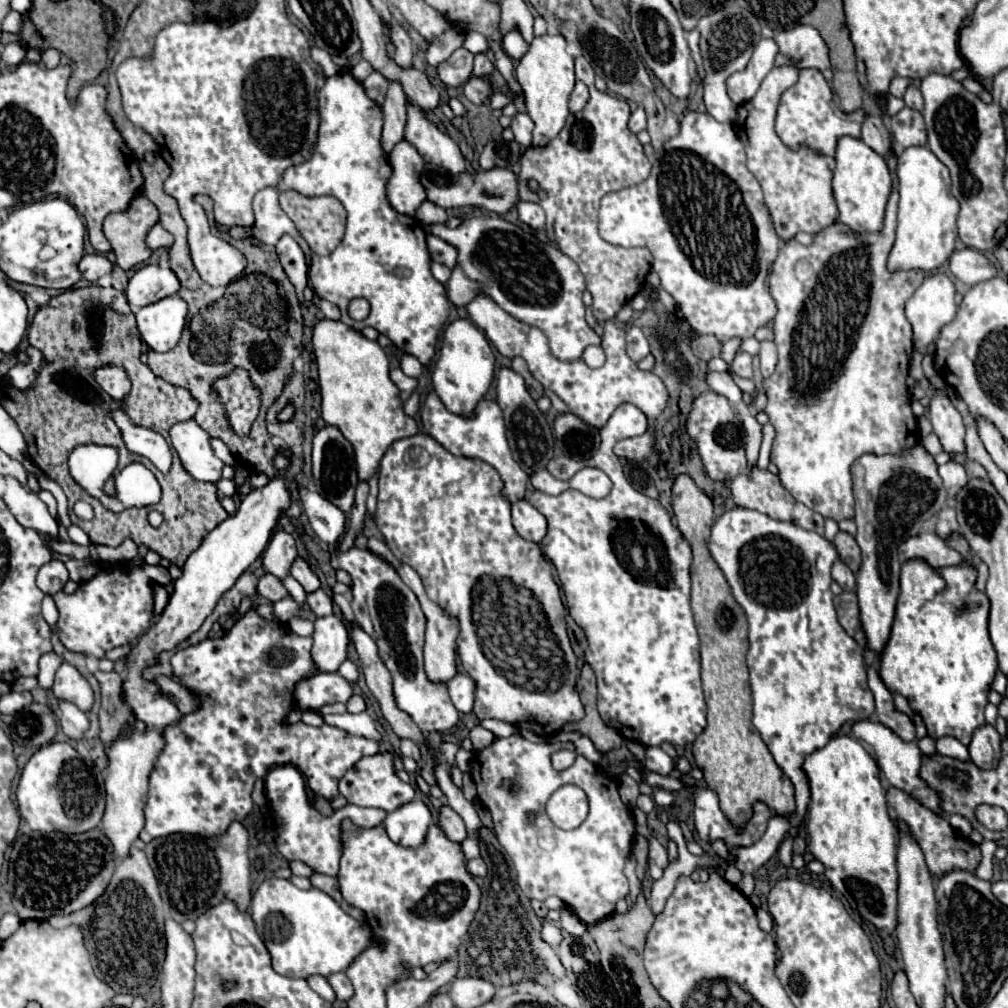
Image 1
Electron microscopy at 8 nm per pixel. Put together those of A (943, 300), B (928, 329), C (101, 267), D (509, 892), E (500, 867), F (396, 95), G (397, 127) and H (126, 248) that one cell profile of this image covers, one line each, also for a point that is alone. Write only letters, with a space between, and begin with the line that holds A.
A B
C
D E
F G
H

